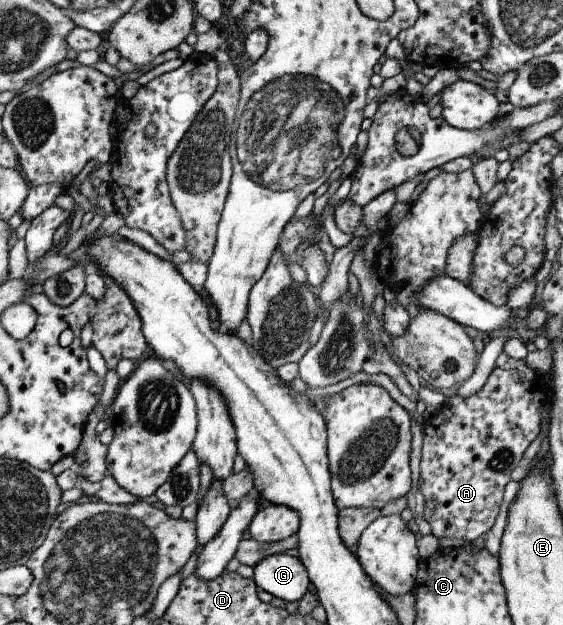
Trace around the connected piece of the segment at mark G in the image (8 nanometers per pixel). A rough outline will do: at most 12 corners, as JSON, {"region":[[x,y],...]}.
{"region":[[296,553],[253,566],[258,590],[293,608],[311,580]]}

